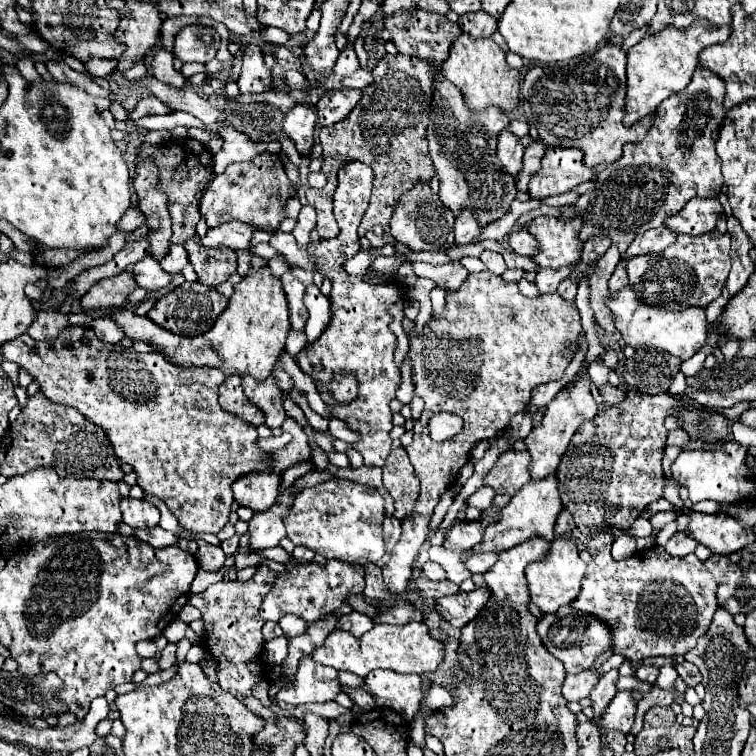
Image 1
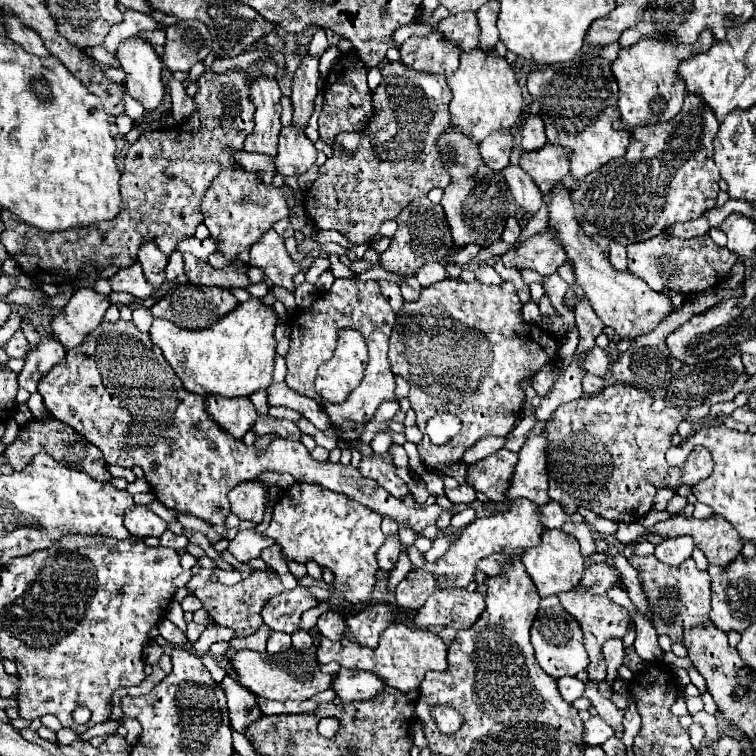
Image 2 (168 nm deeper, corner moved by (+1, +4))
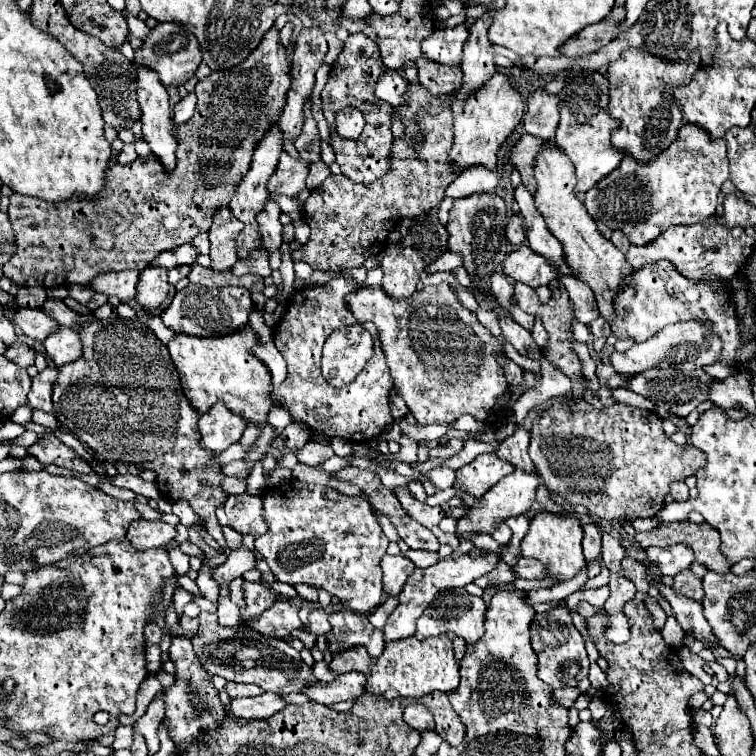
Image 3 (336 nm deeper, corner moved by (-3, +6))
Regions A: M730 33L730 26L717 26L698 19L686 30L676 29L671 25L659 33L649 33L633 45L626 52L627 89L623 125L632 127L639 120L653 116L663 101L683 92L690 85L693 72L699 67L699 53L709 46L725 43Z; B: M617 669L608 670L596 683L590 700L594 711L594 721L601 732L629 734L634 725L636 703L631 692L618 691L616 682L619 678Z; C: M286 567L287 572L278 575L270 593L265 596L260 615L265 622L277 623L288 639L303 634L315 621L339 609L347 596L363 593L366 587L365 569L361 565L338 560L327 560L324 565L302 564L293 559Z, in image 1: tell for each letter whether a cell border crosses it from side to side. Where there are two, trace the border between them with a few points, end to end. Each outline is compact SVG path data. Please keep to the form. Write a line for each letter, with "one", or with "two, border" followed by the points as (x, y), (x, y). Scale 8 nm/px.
A: one
B: two, border (618, 691), (607, 706), (595, 721)
C: two, border (278, 623), (285, 614), (289, 613), (296, 614), (308, 625)

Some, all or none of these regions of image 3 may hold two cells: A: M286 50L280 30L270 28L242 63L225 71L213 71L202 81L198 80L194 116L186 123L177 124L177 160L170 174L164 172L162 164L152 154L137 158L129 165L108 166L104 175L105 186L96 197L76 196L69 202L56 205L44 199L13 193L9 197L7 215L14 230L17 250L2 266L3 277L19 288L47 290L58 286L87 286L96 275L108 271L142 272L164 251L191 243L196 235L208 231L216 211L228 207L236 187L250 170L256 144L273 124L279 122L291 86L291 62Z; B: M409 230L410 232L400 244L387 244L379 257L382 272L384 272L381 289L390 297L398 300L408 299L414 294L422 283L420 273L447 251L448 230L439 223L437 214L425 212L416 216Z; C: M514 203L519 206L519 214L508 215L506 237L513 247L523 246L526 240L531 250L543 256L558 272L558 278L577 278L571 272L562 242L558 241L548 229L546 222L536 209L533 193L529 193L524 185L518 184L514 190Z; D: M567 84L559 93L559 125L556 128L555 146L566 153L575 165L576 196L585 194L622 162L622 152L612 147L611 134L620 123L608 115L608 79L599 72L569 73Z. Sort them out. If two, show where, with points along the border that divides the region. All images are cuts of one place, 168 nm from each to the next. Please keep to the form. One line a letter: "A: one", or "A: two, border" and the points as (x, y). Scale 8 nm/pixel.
A: one
B: one
C: two, border (519, 214), (522, 218), (527, 239)
D: one

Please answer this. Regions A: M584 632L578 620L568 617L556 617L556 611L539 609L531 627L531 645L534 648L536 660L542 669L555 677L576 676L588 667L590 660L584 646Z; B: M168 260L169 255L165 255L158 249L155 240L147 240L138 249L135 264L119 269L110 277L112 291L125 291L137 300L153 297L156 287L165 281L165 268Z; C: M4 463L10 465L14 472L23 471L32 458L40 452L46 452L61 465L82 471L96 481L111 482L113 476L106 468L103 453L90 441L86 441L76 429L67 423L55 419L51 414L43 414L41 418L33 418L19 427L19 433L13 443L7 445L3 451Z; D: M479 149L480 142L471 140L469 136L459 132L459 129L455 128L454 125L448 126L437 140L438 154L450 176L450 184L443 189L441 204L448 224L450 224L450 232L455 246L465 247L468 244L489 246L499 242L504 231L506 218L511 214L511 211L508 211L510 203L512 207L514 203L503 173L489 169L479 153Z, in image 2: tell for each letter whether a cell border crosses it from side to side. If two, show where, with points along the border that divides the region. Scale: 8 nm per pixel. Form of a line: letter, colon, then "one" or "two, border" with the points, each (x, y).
A: one
B: two, border (137, 260), (144, 276), (156, 286)
C: one
D: one

